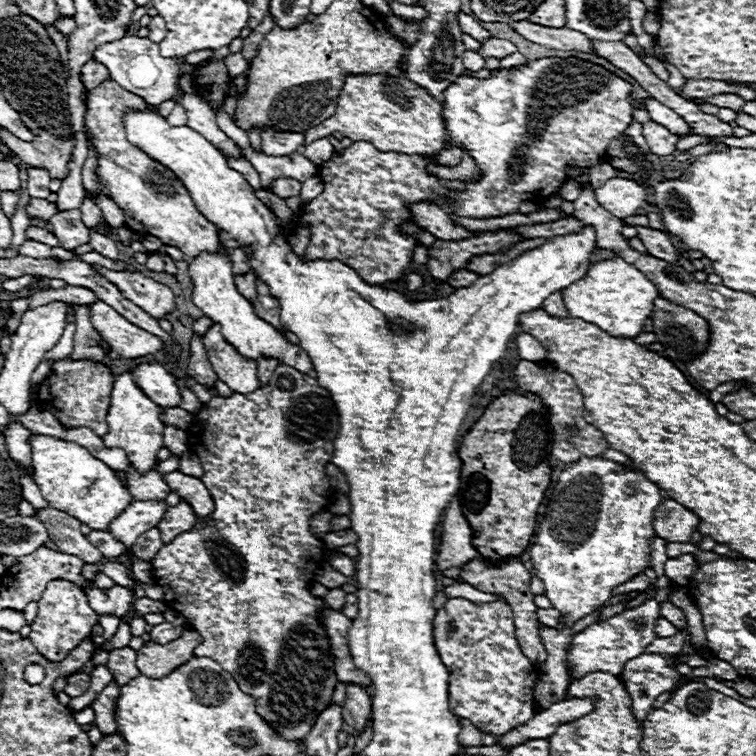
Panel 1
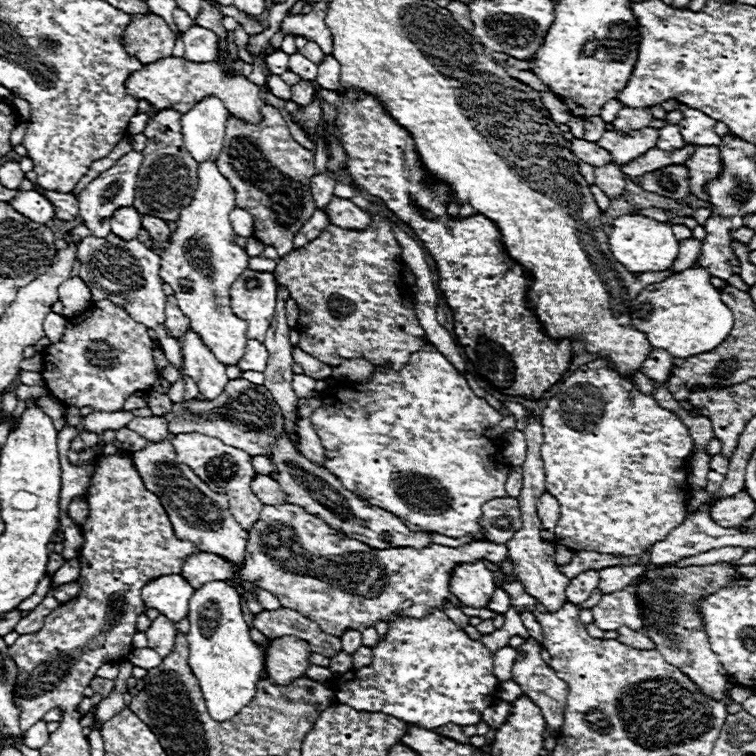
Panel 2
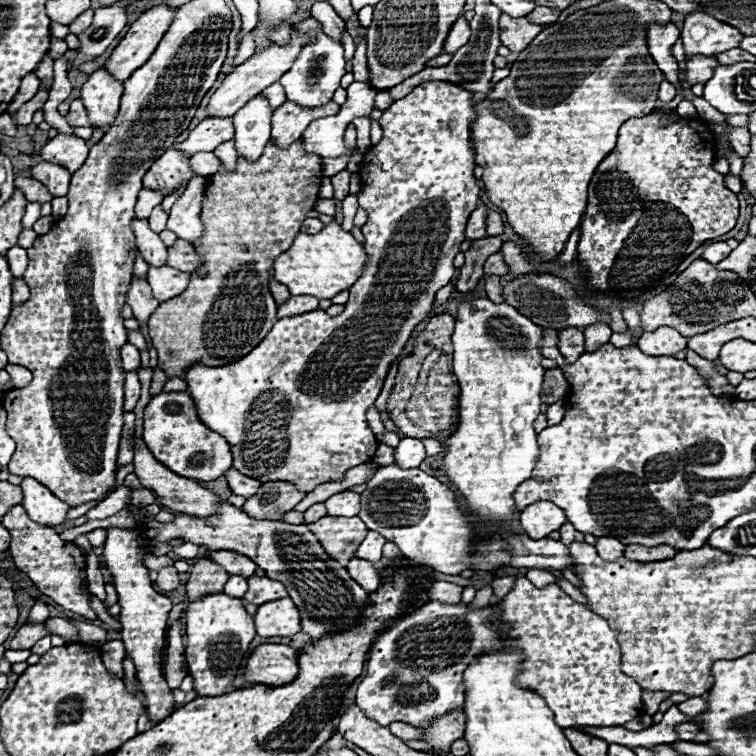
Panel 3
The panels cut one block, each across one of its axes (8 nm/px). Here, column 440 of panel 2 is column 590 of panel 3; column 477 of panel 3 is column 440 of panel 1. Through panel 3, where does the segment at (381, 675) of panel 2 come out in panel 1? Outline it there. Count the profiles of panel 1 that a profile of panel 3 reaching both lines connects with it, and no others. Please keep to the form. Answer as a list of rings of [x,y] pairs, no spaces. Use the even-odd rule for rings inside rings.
[[[466,598],[446,600],[434,616],[434,646],[448,668],[450,712],[470,720],[478,730],[500,736],[536,714],[532,696],[538,668],[522,654],[514,636],[514,614],[502,600],[474,604]]]

